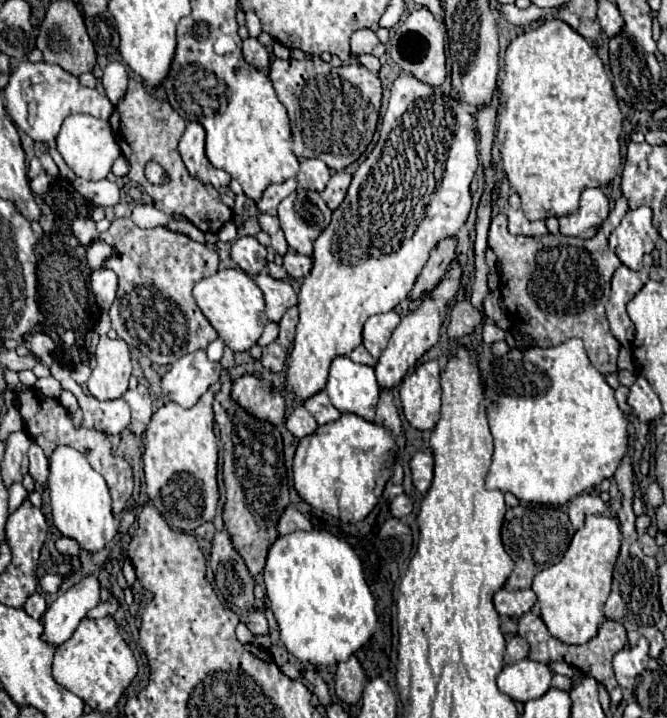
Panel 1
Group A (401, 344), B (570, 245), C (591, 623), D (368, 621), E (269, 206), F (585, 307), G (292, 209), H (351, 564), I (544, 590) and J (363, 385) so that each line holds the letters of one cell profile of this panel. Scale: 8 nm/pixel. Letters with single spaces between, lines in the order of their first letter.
A
B F
C I
D H
E
G
J

